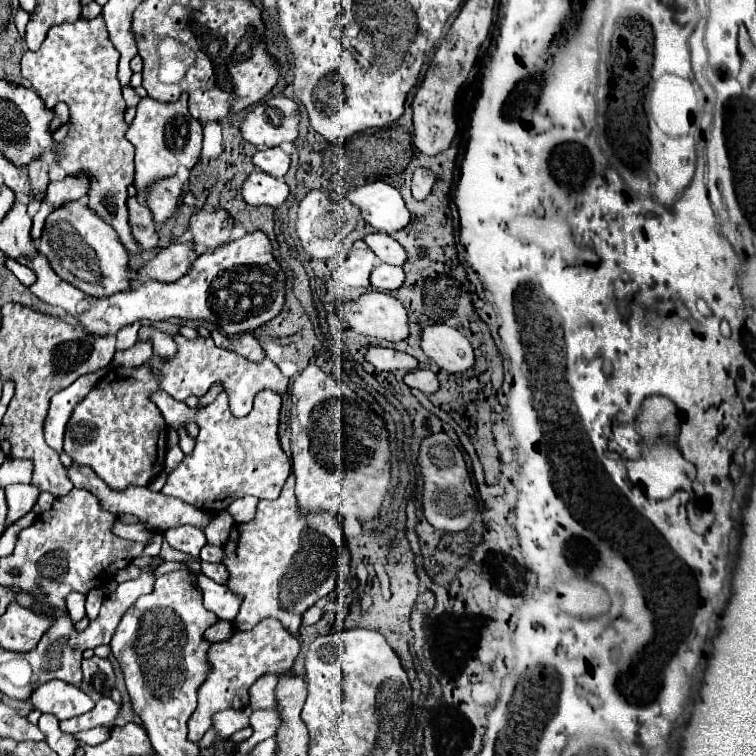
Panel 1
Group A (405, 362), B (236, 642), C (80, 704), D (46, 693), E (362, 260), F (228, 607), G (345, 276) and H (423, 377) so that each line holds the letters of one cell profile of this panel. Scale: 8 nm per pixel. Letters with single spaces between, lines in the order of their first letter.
A
B
C D
E G
F
H

